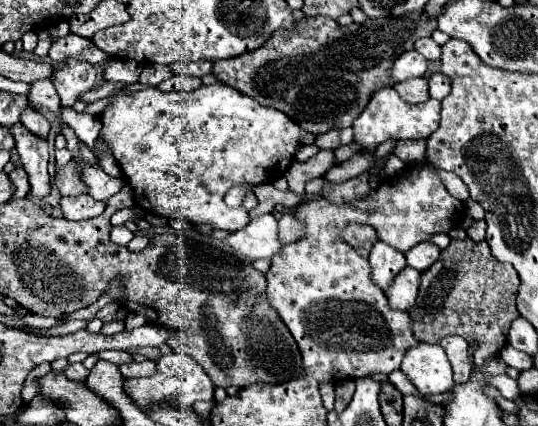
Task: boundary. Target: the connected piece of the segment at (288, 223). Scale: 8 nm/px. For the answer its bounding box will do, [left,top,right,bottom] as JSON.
[279,213,305,243]

